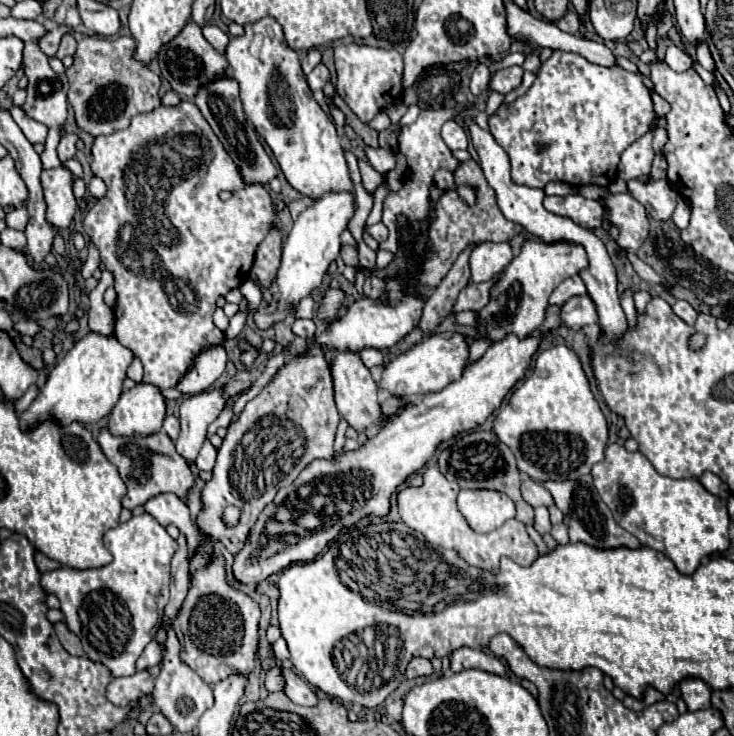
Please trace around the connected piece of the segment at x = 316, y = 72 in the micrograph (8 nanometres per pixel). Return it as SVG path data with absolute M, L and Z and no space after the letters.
M318 64L318 66L308 74L308 84L310 84L312 92L322 90L328 80L330 80L330 72L328 72L328 68L326 68L324 64Z

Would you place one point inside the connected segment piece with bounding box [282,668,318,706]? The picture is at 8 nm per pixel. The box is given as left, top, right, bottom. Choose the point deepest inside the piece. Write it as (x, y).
(297, 689)

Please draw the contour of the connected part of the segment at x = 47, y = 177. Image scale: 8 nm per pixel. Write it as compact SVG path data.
M64 166L44 170L40 176L46 202L46 220L54 228L68 228L74 212L78 210L78 202L72 194L72 180L72 172L68 172Z

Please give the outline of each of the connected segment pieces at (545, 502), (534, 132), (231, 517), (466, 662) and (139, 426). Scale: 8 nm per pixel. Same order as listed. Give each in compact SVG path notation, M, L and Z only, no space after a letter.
M524 478L524 482L522 482L522 498L530 504L530 506L546 506L546 508L550 508L552 504L554 504L554 498L552 498L552 494L540 484L540 482L536 482L536 480L532 480L532 478Z
M554 50L552 56L542 62L542 68L528 92L516 98L512 104L500 106L488 122L492 136L512 160L512 180L516 184L544 188L548 182L556 180L570 186L596 184L606 188L612 184L612 172L614 180L618 176L618 162L622 152L648 132L652 120L652 98L638 74L626 72L620 66L604 68L588 62L578 54Z
M228 506L222 514L222 522L226 522L226 526L236 526L240 522L242 510L238 506Z
M458 648L450 656L450 668L452 672L462 672L468 668L478 668L490 674L506 676L506 666L500 658L488 654L486 650L474 650L474 648Z
M136 384L124 392L110 412L108 430L114 436L148 436L162 428L166 404L160 388L152 384Z

